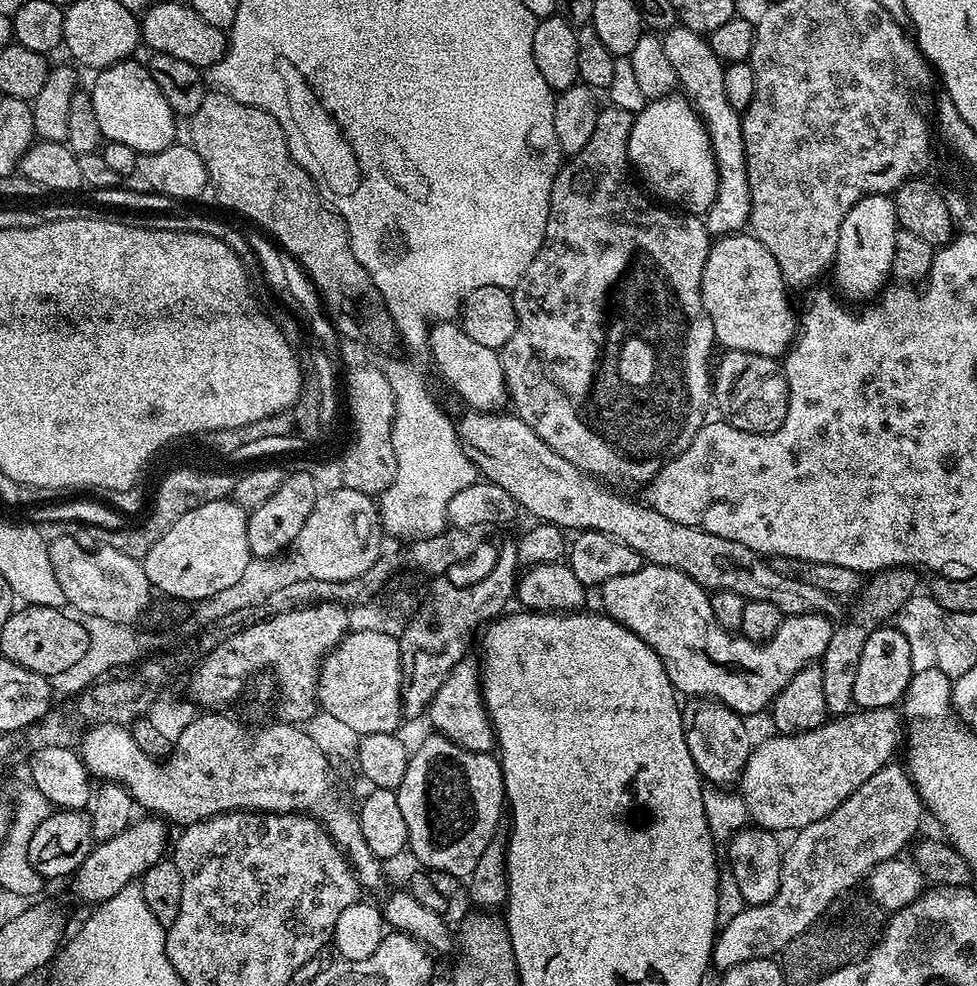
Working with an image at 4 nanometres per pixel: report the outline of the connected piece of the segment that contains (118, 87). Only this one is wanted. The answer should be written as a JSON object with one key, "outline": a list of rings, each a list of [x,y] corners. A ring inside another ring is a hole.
{"outline":[[[132,58],[119,60],[95,73],[96,81],[90,87],[90,95],[101,137],[105,141],[122,142],[137,154],[166,150],[171,144],[177,143],[178,117],[172,111],[170,102],[166,102],[162,90],[158,90],[158,82],[150,78],[147,67],[134,61]]]}

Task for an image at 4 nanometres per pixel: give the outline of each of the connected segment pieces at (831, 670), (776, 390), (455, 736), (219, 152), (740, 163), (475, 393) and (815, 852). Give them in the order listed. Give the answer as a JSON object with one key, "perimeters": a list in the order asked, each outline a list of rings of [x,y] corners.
{"perimeters":[[[[905,566],[902,568],[885,568],[875,573],[872,585],[868,588],[868,593],[864,596],[864,616],[860,616],[857,620],[852,620],[849,624],[844,624],[833,631],[830,638],[830,646],[824,651],[822,657],[822,686],[824,687],[825,704],[827,707],[827,715],[832,718],[839,716],[847,716],[854,708],[854,678],[858,678],[858,664],[862,662],[862,646],[866,646],[866,638],[872,633],[872,629],[877,627],[878,620],[875,616],[880,616],[883,612],[899,613],[901,605],[911,595],[916,584],[917,573],[911,567]]],[[[725,351],[724,356],[713,373],[714,404],[720,407],[719,415],[738,430],[747,432],[773,432],[782,426],[788,413],[788,379],[781,363],[771,356],[754,355],[750,351]]],[[[471,658],[459,660],[450,670],[450,674],[438,686],[434,698],[428,703],[426,720],[433,724],[439,735],[447,740],[461,744],[471,752],[491,753],[497,747],[496,730],[492,727],[492,719],[488,717],[488,710],[484,705],[482,691],[482,672]]],[[[212,91],[190,118],[190,143],[202,158],[208,177],[215,177],[219,187],[215,199],[253,220],[257,229],[267,233],[305,269],[341,337],[357,336],[380,352],[394,351],[398,333],[384,299],[354,258],[344,220],[326,206],[310,174],[292,159],[280,124],[262,108],[238,102],[223,91]]],[[[673,26],[662,36],[666,57],[676,71],[679,87],[689,104],[695,108],[708,132],[708,141],[712,147],[712,156],[716,160],[718,190],[716,200],[708,207],[703,217],[708,227],[709,237],[731,236],[741,231],[752,219],[752,199],[750,182],[746,174],[746,154],[744,153],[744,121],[741,113],[734,110],[726,94],[724,81],[724,61],[714,54],[711,43],[694,30],[683,26]]],[[[441,320],[427,329],[427,348],[437,370],[444,374],[445,380],[469,403],[471,409],[494,412],[505,407],[509,394],[497,349],[474,342],[461,325],[452,320]]],[[[889,762],[885,768],[878,770],[878,774],[874,774],[874,778],[864,782],[850,798],[846,798],[846,802],[842,802],[838,810],[834,810],[826,818],[810,826],[799,829],[791,837],[792,845],[789,848],[787,845],[784,856],[784,872],[787,879],[788,876],[792,879],[789,884],[787,881],[782,892],[782,900],[784,896],[785,902],[788,903],[784,912],[776,916],[775,903],[744,906],[744,909],[725,928],[723,925],[719,929],[716,945],[712,947],[712,964],[724,968],[723,970],[731,970],[739,968],[749,960],[772,958],[783,953],[786,945],[794,942],[794,938],[798,938],[833,907],[832,900],[838,899],[843,892],[850,891],[856,883],[860,884],[872,868],[899,857],[903,853],[903,848],[917,839],[916,831],[919,830],[924,816],[926,817],[926,805],[920,799],[920,794],[916,791],[916,786],[907,771],[901,765],[899,768],[896,762]]]]}

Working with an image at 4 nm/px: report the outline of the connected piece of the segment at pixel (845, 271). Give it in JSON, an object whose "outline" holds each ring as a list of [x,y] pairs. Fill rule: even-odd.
{"outline":[[[873,192],[870,196],[863,196],[852,207],[850,214],[846,214],[842,230],[838,234],[834,261],[836,284],[846,295],[872,298],[889,283],[897,231],[896,201],[891,195],[883,192]]]}

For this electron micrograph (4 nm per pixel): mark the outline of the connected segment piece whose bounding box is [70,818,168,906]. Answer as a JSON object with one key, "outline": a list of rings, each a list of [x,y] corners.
{"outline":[[[137,819],[126,830],[122,830],[122,834],[99,841],[93,847],[86,862],[82,862],[82,866],[70,880],[78,899],[85,900],[86,903],[92,904],[91,906],[105,904],[127,884],[139,881],[144,873],[149,872],[159,862],[165,855],[164,843],[168,840],[168,832],[164,829],[163,819],[148,819],[152,820]]]}

